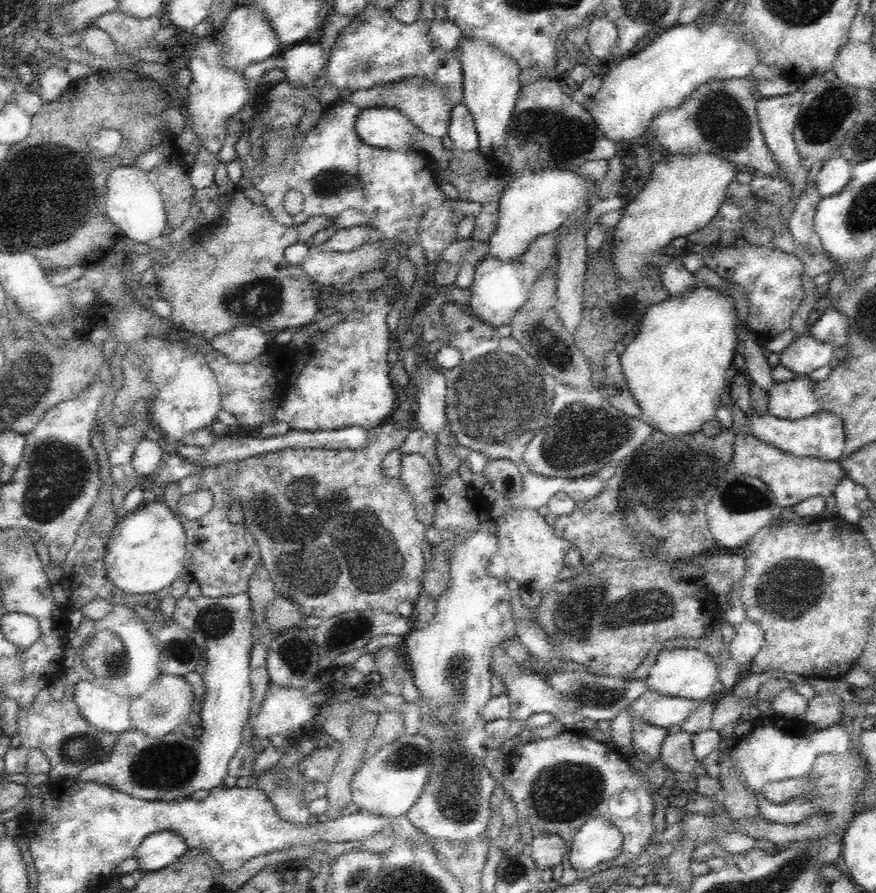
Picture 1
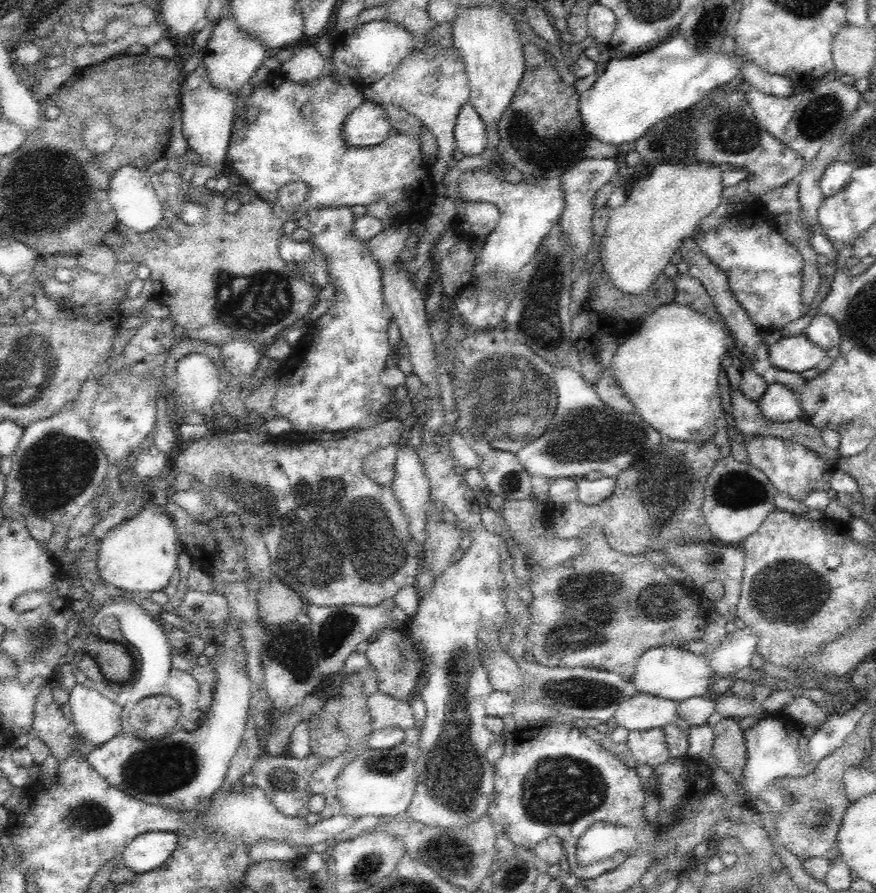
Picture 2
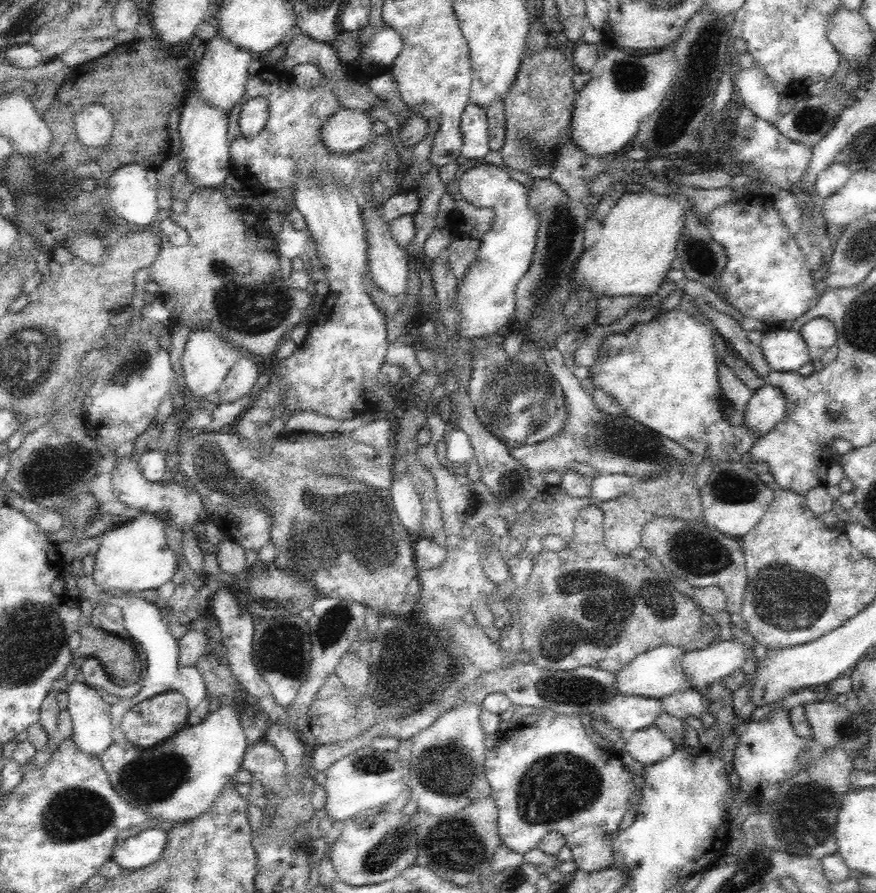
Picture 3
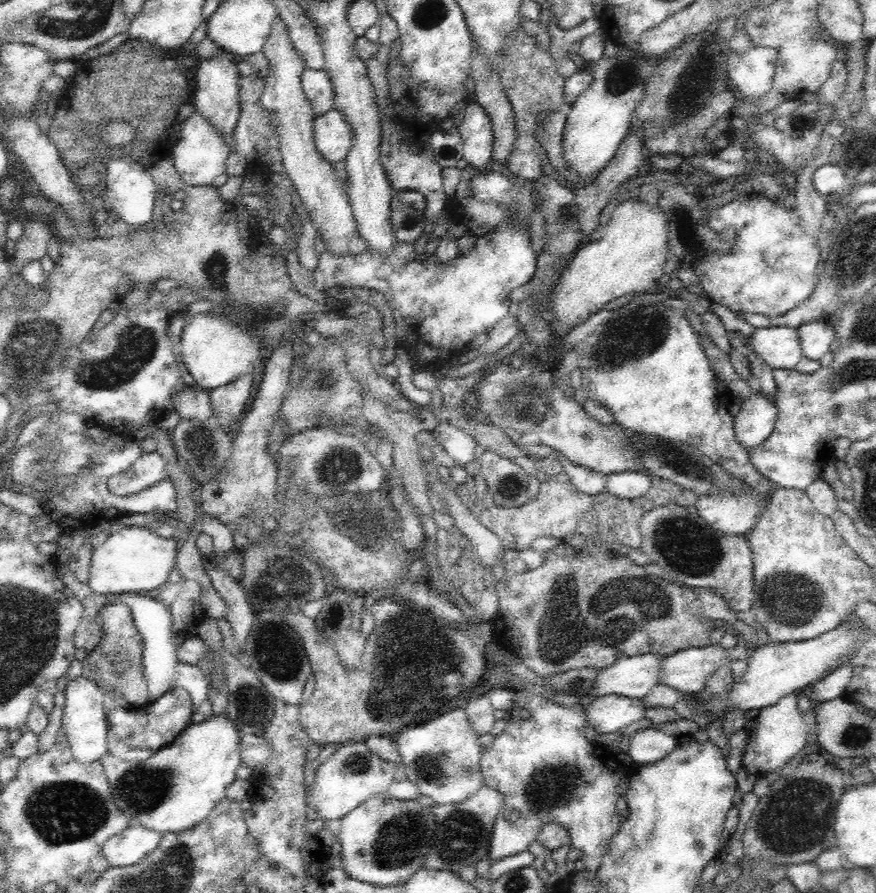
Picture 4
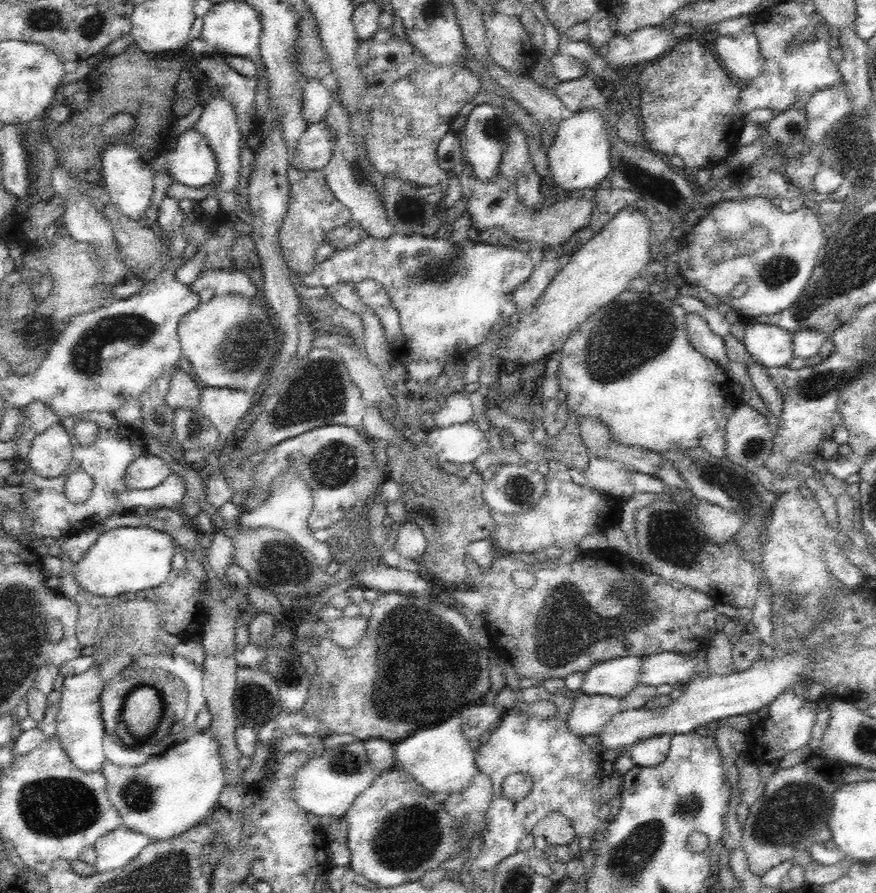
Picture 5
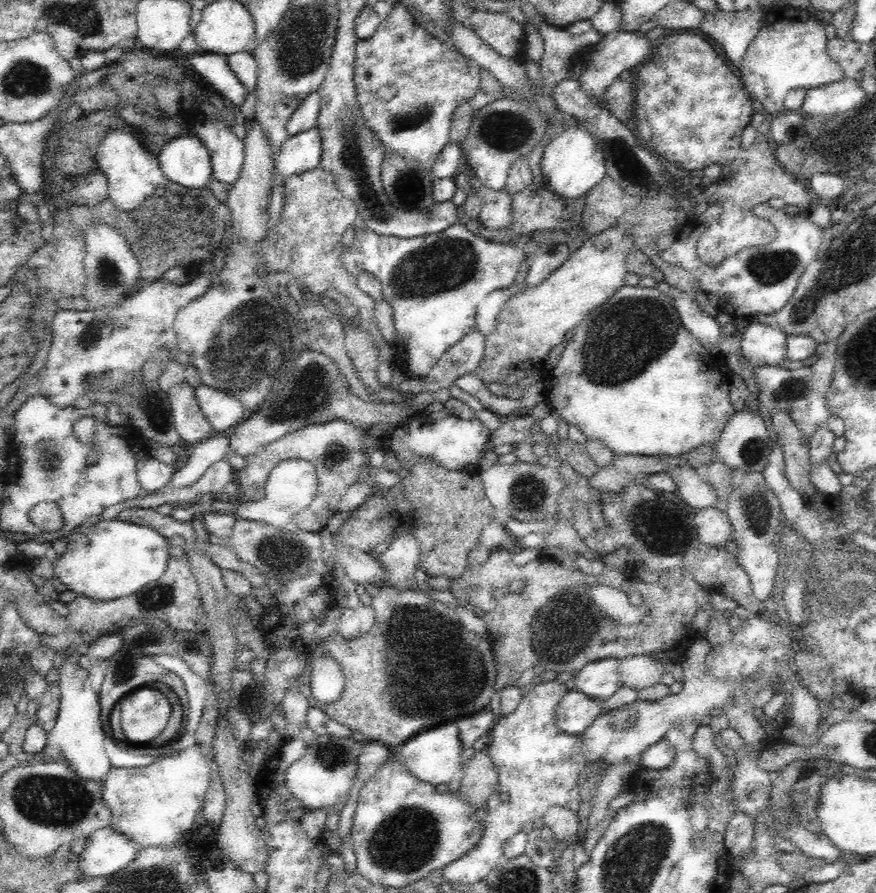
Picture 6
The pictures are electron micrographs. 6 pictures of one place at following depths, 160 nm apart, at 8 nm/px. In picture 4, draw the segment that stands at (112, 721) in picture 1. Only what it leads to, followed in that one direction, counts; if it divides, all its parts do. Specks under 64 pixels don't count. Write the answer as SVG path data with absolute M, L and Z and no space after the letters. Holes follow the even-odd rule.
M85 676L68 682L65 690L65 714L62 730L74 759L81 764L92 764L108 753L107 744L111 742L107 713L103 706L104 690L98 681Z

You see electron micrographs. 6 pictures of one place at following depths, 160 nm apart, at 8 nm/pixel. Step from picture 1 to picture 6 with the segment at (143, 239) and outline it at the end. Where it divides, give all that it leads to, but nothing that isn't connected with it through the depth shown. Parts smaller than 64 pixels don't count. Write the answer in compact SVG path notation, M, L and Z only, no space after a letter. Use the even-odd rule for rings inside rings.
M122 126L110 130L102 138L94 156L98 168L107 176L108 197L116 209L122 212L134 211L158 186L170 184L160 168L157 155L146 150L146 147L136 139L136 135L130 133L130 129L130 126Z

